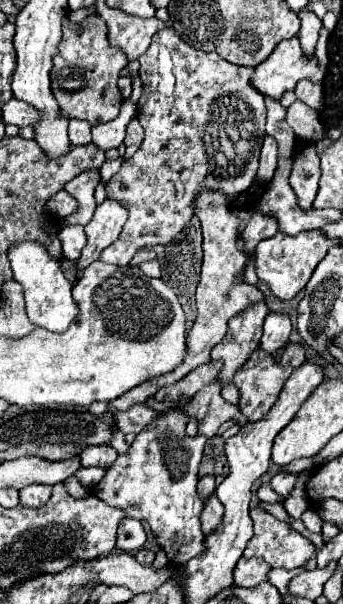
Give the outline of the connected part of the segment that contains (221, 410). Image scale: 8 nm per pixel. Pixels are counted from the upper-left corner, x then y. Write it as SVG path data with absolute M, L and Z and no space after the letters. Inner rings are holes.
M212 381L212 385L206 385L204 389L200 389L200 393L194 395L192 403L182 407L188 411L190 417L198 419L198 433L204 437L214 437L216 429L224 423L224 421L236 421L238 425L246 425L248 419L240 413L240 409L236 405L230 405L228 401L224 401L220 397L220 381Z

